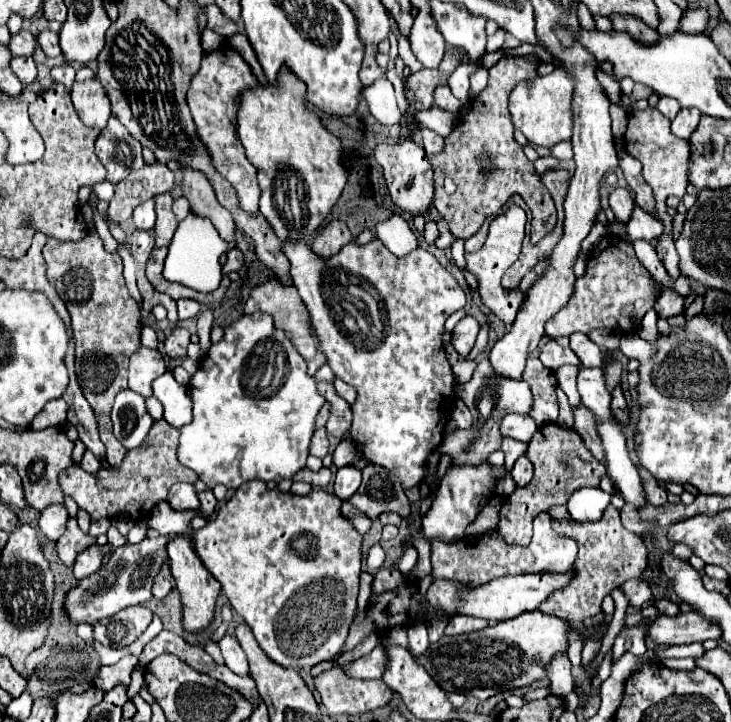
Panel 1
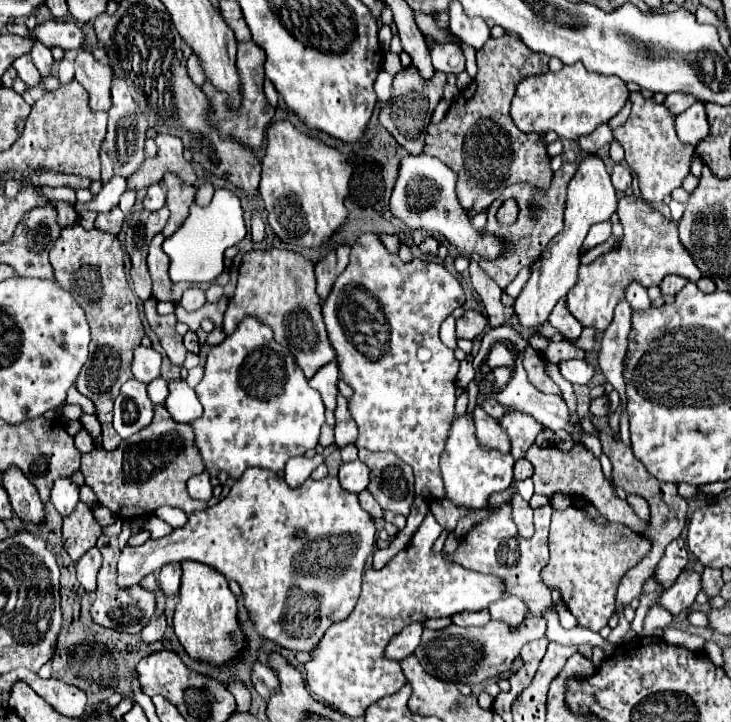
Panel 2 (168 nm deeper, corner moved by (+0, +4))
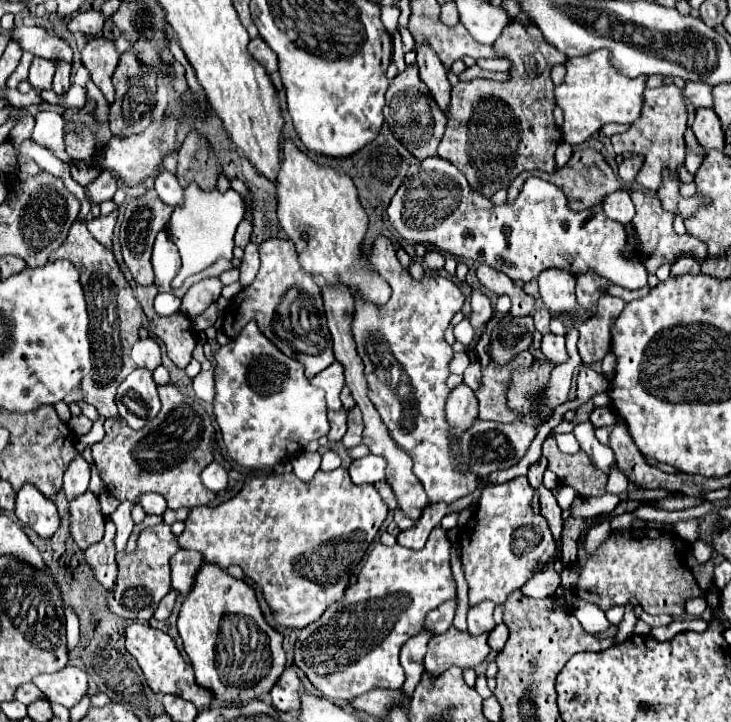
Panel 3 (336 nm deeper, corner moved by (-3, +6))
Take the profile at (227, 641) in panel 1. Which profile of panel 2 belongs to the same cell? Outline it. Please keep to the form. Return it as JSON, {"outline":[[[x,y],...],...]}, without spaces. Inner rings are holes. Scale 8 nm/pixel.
{"outline":[[[254,664],[252,682],[264,700],[268,700],[272,694],[280,692],[280,682],[278,682],[276,672],[264,664]]]}

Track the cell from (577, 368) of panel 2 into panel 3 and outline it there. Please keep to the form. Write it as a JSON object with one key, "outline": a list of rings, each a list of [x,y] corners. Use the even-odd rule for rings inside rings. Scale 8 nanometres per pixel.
{"outline":[[[545,334],[541,342],[541,352],[555,364],[565,364],[569,360],[569,354],[565,350],[565,336]]]}

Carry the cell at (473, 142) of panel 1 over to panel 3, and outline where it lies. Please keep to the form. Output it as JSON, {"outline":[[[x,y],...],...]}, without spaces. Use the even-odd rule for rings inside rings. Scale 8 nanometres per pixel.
{"outline":[[[517,20],[509,22],[503,28],[503,34],[493,44],[499,58],[505,58],[511,62],[509,80],[495,82],[495,80],[471,80],[471,82],[459,82],[451,90],[451,104],[445,110],[447,116],[447,128],[439,142],[437,156],[453,162],[467,178],[469,186],[473,190],[479,190],[485,198],[491,198],[497,190],[505,188],[513,178],[517,178],[525,170],[543,170],[547,174],[553,174],[557,170],[555,164],[555,148],[563,142],[561,130],[557,128],[553,120],[553,82],[551,82],[551,68],[557,64],[565,64],[567,58],[559,54],[553,46],[549,46],[539,30],[531,24],[521,24]]]}

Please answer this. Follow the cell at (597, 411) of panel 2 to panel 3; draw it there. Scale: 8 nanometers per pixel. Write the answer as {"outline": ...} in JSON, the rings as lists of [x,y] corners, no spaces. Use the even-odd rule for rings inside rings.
{"outline":[[[595,408],[591,412],[589,420],[591,420],[591,424],[595,428],[599,428],[599,426],[613,426],[617,422],[617,416],[615,416],[615,412],[611,408]]]}

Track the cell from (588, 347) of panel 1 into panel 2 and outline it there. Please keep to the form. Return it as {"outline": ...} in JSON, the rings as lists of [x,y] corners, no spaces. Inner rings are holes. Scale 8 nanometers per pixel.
{"outline":[[[562,298],[556,308],[552,310],[552,314],[548,316],[548,322],[558,330],[562,332],[566,338],[570,340],[576,340],[580,334],[582,334],[582,324],[570,314],[568,306],[566,306],[566,298]]]}

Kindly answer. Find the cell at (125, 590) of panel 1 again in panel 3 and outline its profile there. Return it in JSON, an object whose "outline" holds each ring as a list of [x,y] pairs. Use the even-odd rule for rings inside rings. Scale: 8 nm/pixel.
{"outline":[[[337,468],[337,470],[333,470],[333,472],[321,472],[321,470],[319,470],[311,482],[301,482],[295,474],[269,472],[269,474],[263,474],[263,476],[249,476],[249,478],[245,480],[245,484],[243,484],[243,490],[241,490],[237,496],[233,496],[231,500],[227,500],[227,502],[223,502],[223,504],[219,504],[219,506],[215,506],[215,508],[211,508],[211,506],[197,506],[197,508],[191,508],[189,518],[185,520],[185,530],[183,530],[181,536],[177,536],[177,542],[179,542],[179,548],[195,550],[195,552],[203,554],[203,560],[205,560],[205,562],[209,562],[209,564],[219,564],[223,570],[227,570],[229,566],[235,566],[235,564],[241,566],[243,574],[245,574],[249,580],[253,580],[253,582],[261,588],[263,596],[265,596],[265,600],[267,600],[267,604],[269,604],[269,608],[275,612],[275,614],[273,614],[273,620],[275,620],[279,626],[285,626],[285,628],[291,628],[291,630],[303,630],[303,626],[309,626],[311,622],[317,622],[317,618],[321,618],[323,612],[325,612],[331,604],[343,600],[343,594],[345,594],[345,590],[347,590],[347,586],[349,586],[349,578],[351,578],[353,570],[359,566],[361,558],[365,556],[369,544],[373,542],[373,538],[375,538],[375,534],[379,532],[379,528],[381,528],[381,524],[383,524],[385,518],[387,518],[387,506],[383,504],[381,496],[379,496],[377,490],[373,488],[373,484],[353,484],[353,480],[349,478],[349,474],[347,474],[345,468]]]}

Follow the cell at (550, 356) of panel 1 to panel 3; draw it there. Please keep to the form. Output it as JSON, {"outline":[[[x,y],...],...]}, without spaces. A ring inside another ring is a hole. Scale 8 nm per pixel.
{"outline":[[[605,296],[599,300],[599,306],[593,316],[585,320],[579,327],[579,356],[585,364],[603,360],[609,344],[611,344],[611,326],[615,318],[619,318],[625,302],[617,296]]]}

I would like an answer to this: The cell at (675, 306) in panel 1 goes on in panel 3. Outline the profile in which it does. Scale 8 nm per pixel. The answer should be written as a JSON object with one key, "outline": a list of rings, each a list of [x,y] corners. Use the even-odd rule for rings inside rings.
{"outline":[[[679,258],[671,266],[671,276],[679,276],[679,274],[699,274],[699,270],[701,270],[701,266],[693,258]]]}

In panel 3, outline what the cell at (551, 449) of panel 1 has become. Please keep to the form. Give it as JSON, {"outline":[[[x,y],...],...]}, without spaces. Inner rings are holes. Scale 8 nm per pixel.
{"outline":[[[549,436],[549,438],[545,438],[541,452],[549,462],[547,468],[551,472],[555,472],[557,478],[565,486],[571,486],[579,496],[587,498],[587,496],[605,494],[607,474],[603,474],[603,470],[593,466],[593,462],[589,460],[589,456],[583,450],[579,450],[573,456],[561,454],[559,448],[555,446],[555,438]]]}

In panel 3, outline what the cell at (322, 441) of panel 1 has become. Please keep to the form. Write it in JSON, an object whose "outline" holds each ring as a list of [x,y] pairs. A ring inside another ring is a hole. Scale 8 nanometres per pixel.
{"outline":[[[345,410],[329,412],[329,424],[331,424],[331,430],[329,430],[327,438],[329,438],[331,442],[341,440],[343,434],[347,432],[347,412],[345,412]]]}

